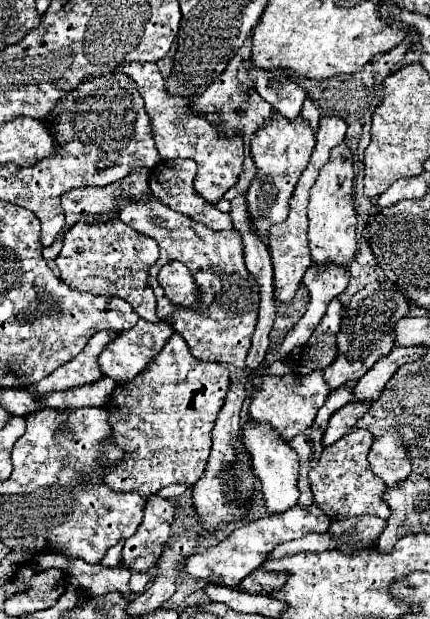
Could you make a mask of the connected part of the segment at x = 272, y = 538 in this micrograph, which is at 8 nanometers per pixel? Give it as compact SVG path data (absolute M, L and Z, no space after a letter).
M294 506L282 514L272 514L270 518L260 518L254 522L246 522L244 526L236 528L226 540L222 540L218 546L212 546L204 552L192 554L184 562L184 572L192 578L200 578L208 584L222 584L230 588L238 588L238 584L256 568L266 562L266 554L274 550L280 542L290 542L296 538L302 538L306 534L322 534L328 532L330 518L318 510L318 506Z

